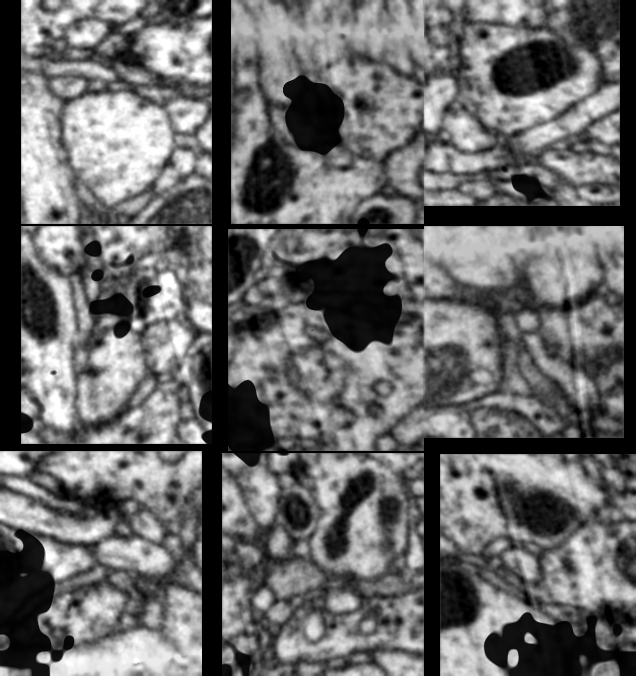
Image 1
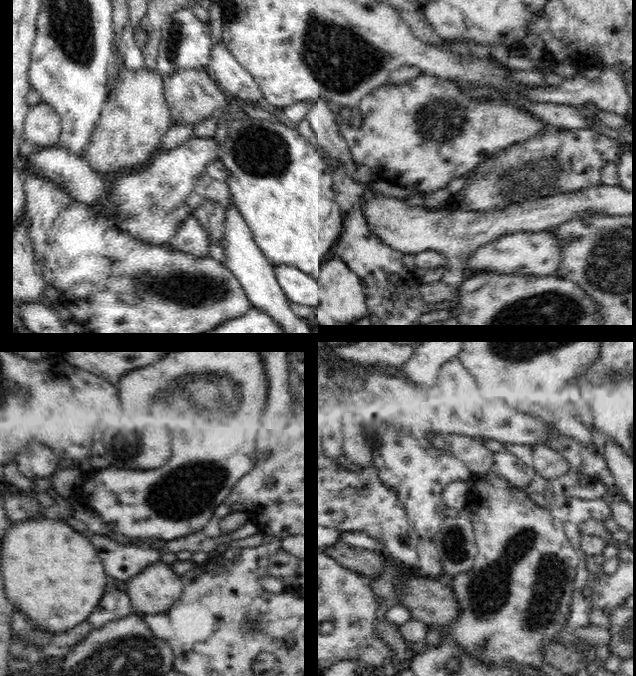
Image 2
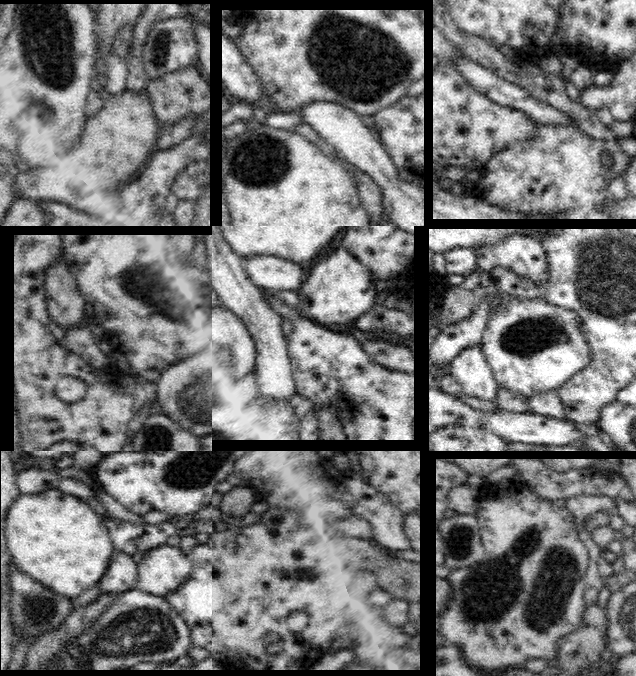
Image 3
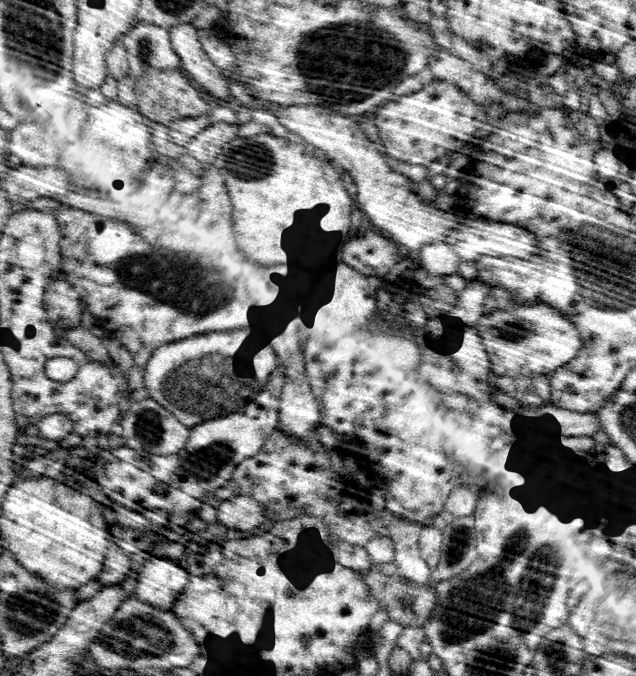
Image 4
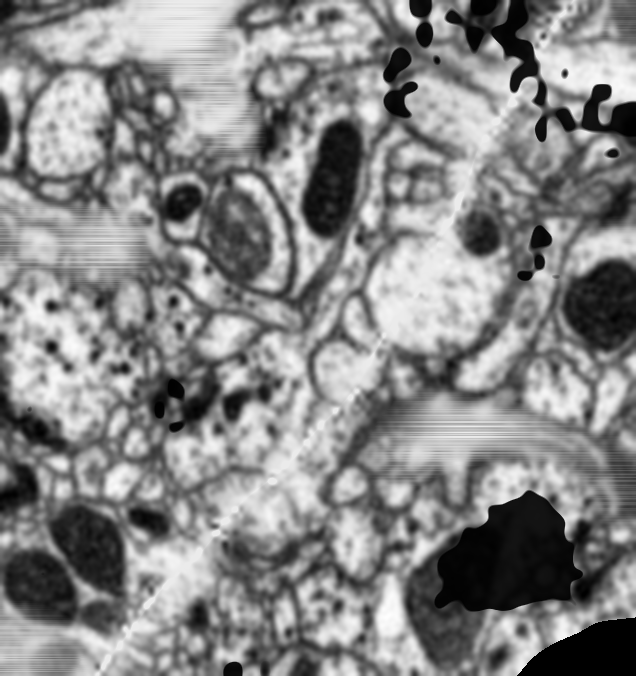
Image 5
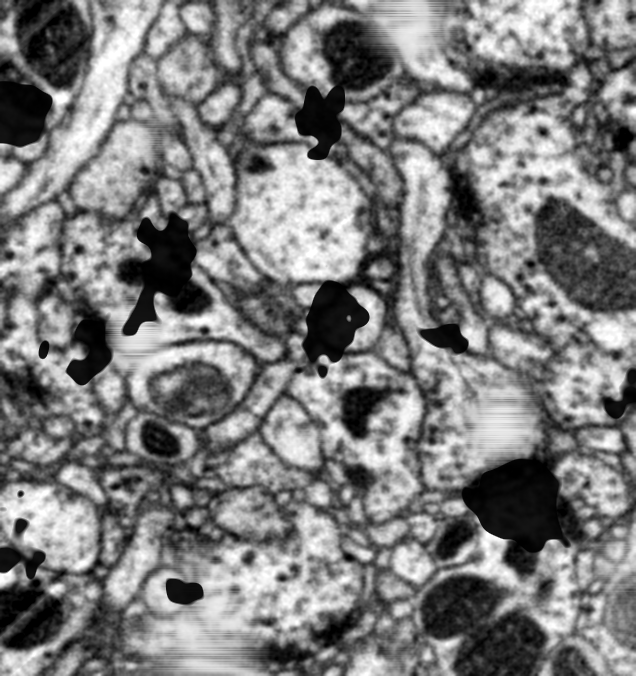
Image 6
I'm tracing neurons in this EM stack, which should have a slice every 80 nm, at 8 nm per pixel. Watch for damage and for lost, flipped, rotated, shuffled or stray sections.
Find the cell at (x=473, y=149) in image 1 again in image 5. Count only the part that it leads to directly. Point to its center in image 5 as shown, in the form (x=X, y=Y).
(x=351, y=483)

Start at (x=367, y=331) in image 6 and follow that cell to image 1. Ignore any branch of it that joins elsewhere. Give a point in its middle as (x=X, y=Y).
(x=564, y=267)

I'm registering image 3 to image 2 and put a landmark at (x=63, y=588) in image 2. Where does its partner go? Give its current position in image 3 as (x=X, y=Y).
(x=69, y=562)

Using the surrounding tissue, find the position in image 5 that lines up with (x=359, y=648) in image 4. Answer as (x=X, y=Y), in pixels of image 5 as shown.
(x=40, y=439)

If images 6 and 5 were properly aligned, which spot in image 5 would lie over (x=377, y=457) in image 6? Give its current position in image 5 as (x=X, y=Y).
(x=211, y=427)

